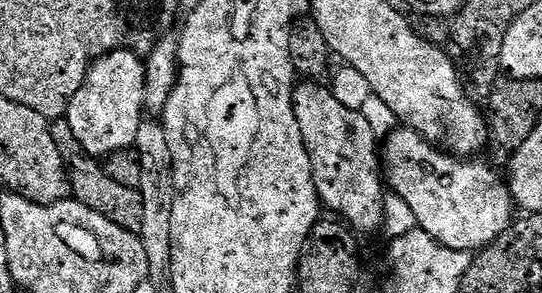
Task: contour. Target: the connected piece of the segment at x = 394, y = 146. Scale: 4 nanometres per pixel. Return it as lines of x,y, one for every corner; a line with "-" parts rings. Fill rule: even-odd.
396,128
381,146
381,173
390,193
401,196
413,211
418,229
425,231
445,248
478,252
502,236
513,221
513,199
508,183
499,179
491,166
479,160
457,158
426,142
416,130

